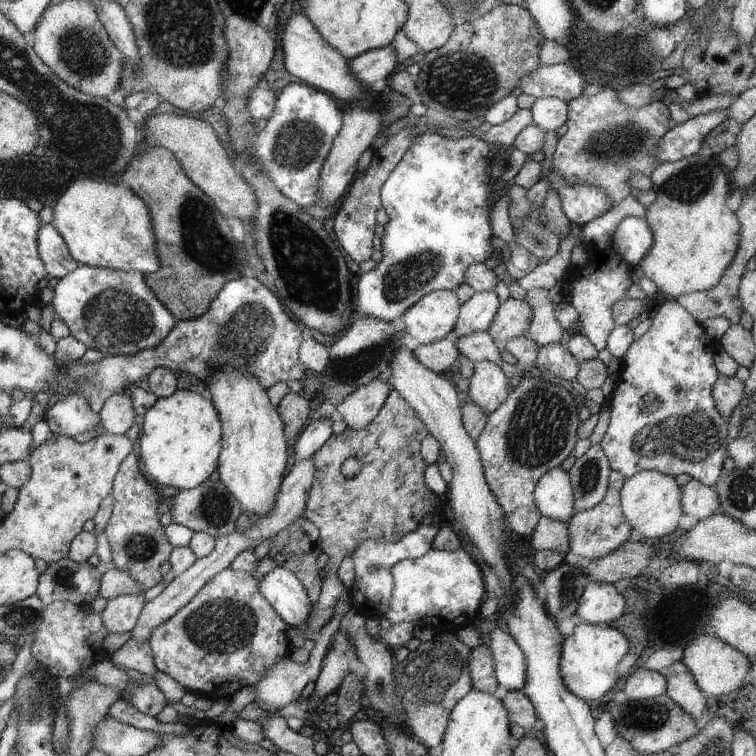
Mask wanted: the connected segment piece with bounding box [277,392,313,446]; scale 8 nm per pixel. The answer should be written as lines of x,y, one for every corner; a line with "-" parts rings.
287,394
279,406
277,406
283,424
285,424
285,434
287,434
287,442
289,446
295,446
299,434
303,432
303,428
307,426
307,422
313,418
313,404
309,404
303,394

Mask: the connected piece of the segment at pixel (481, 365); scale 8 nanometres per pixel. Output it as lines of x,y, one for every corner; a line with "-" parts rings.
477,362
473,376
469,378
467,386
467,400
475,404
487,416
493,414
509,396
511,386
505,372
499,364
493,362

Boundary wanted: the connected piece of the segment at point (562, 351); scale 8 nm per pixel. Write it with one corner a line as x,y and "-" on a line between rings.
547,344
541,346
537,352
537,362
535,366
539,368
537,372
547,372
563,380
575,380
579,372
579,362
571,356
567,350
567,344

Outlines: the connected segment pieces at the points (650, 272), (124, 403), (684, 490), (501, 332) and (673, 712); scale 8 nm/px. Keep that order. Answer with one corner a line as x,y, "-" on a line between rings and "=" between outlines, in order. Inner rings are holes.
695,154
695,156
683,158
679,162
659,164
651,172
649,178
653,182
655,200
653,200
653,204
645,206
645,210
647,210
645,222
649,224
651,234
653,234
653,246
639,264
645,272
645,278
653,280
657,284
659,292
669,296
671,300
685,296
685,294
707,292
707,290
715,288
721,282
723,272
727,270
727,266
731,264
731,260
737,254
739,230
741,230
741,224
739,224
735,212
731,212
725,206
725,200
729,196
729,172
723,170
723,166
717,162
717,156
705,158
705,156
=
121,392
121,394
115,394
111,396
105,406
101,408
99,412
99,420
101,420
101,428
107,432
107,434
115,434
115,436
123,436
123,432
133,424
135,420
135,414
133,414
133,408
131,408
131,396
=
689,480
685,486
681,486
681,510
697,520
705,520
719,512
719,504
717,492
699,480
=
509,298
503,304
499,304
497,314
495,314
495,322
489,326
487,334
495,340
497,348
505,348
507,340
515,340
515,338
523,338
531,326
531,306
523,300
515,300
=
667,694
647,700
627,700
621,706
613,704
609,712
613,716
617,736
627,740
631,748
639,754
661,754
667,752
667,748
675,744
679,746
681,742
695,738
699,734
699,730
695,728
695,718
691,718
685,710
681,710

